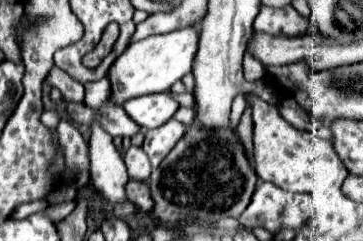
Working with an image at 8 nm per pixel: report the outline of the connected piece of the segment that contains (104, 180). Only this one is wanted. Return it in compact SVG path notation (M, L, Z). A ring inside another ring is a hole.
M97 124L91 126L89 160L91 160L89 172L91 172L95 188L111 204L127 200L125 184L129 178L127 178L125 162L113 144L113 138Z

